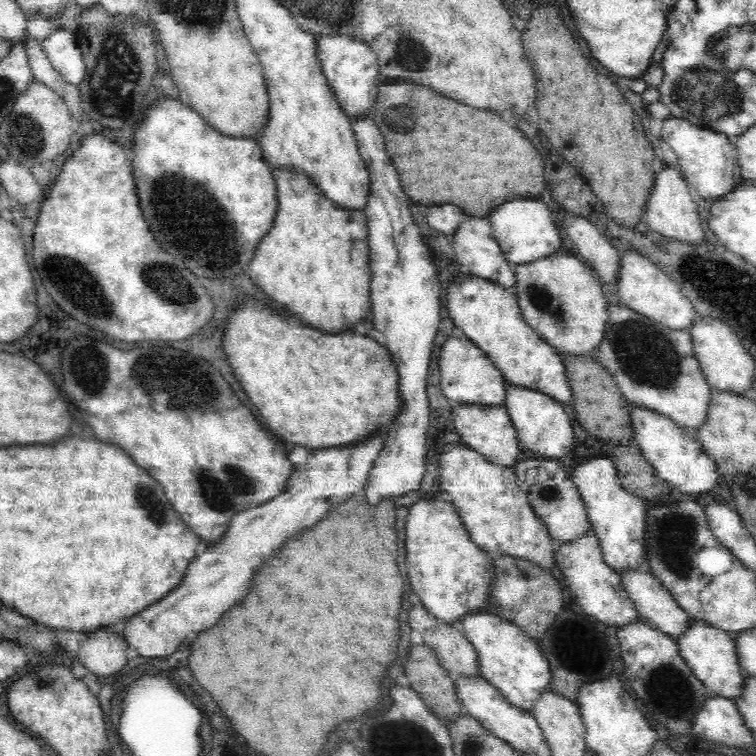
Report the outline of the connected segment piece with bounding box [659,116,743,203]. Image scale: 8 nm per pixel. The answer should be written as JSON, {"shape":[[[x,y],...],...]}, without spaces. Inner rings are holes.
{"shape":[[[670,116],[663,122],[659,140],[667,142],[673,149],[680,166],[680,173],[697,199],[718,202],[728,194],[732,194],[738,188],[738,184],[742,184],[736,145],[731,143],[724,134]]]}

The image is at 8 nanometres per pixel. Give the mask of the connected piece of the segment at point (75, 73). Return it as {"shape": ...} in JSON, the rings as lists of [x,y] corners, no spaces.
{"shape":[[[53,27],[42,41],[52,67],[74,86],[83,79],[84,63],[76,35],[64,28]]]}

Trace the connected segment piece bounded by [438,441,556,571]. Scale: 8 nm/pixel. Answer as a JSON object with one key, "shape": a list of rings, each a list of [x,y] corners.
{"shape":[[[459,441],[444,444],[438,456],[440,488],[458,511],[464,528],[476,545],[492,555],[508,555],[552,570],[556,543],[521,492],[511,467],[488,462],[478,451]]]}

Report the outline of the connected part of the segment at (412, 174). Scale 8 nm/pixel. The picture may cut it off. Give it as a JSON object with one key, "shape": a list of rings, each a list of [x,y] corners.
{"shape":[[[399,81],[393,84],[390,82],[380,84],[371,118],[384,136],[386,152],[392,158],[394,166],[398,168],[404,192],[414,202],[422,204],[454,202],[454,206],[460,206],[466,214],[488,216],[496,204],[510,202],[514,198],[534,198],[534,196],[539,198],[546,188],[544,160],[536,152],[532,142],[524,136],[522,130],[510,126],[490,110],[478,110],[454,102],[426,86],[418,86],[418,83]]]}

